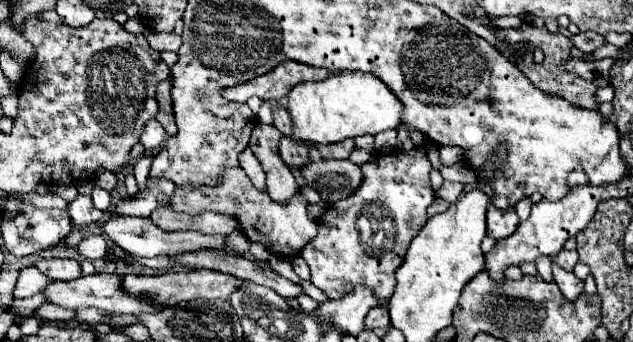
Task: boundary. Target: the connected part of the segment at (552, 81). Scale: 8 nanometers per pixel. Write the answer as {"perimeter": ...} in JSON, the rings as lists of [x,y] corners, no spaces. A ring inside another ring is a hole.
{"perimeter":[[[523,23],[523,25],[515,27],[515,29],[495,29],[495,35],[497,35],[497,39],[501,39],[503,43],[507,43],[507,45],[513,49],[511,61],[517,65],[519,71],[523,71],[523,73],[529,77],[529,81],[531,81],[537,89],[541,89],[543,93],[561,97],[561,99],[569,101],[569,103],[575,105],[575,107],[593,109],[593,111],[599,109],[597,99],[595,99],[597,87],[595,87],[593,83],[589,83],[589,81],[585,81],[585,79],[581,79],[581,77],[569,73],[569,71],[563,67],[563,65],[567,63],[567,59],[571,59],[571,47],[573,47],[573,43],[571,43],[567,37],[563,37],[561,33],[551,33],[551,31],[547,31],[547,27],[535,27],[535,25],[531,25],[531,23]],[[535,49],[541,49],[541,51],[543,51],[543,63],[535,63],[535,61],[533,61],[533,51],[535,51]]]}

